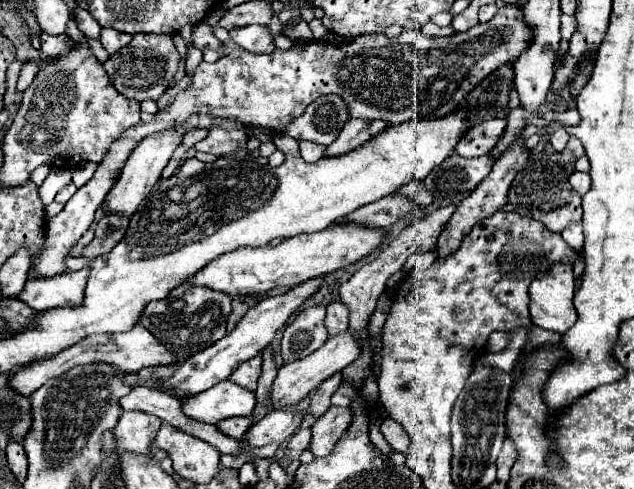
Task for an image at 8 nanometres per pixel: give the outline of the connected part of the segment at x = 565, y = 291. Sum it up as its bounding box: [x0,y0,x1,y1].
[529,263,577,333]

